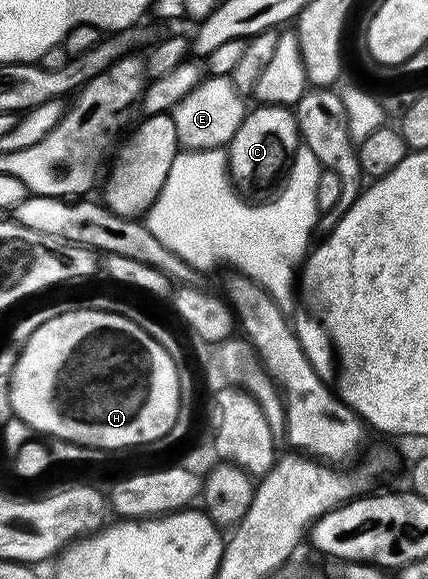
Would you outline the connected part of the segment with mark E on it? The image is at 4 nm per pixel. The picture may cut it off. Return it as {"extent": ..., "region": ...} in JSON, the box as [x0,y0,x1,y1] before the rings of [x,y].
{"extent":[171,76,247,151],"region":[[[230,76],[206,78],[171,111],[178,146],[187,151],[228,146],[245,118],[247,105],[244,105],[243,101],[244,96],[234,87]]]}

